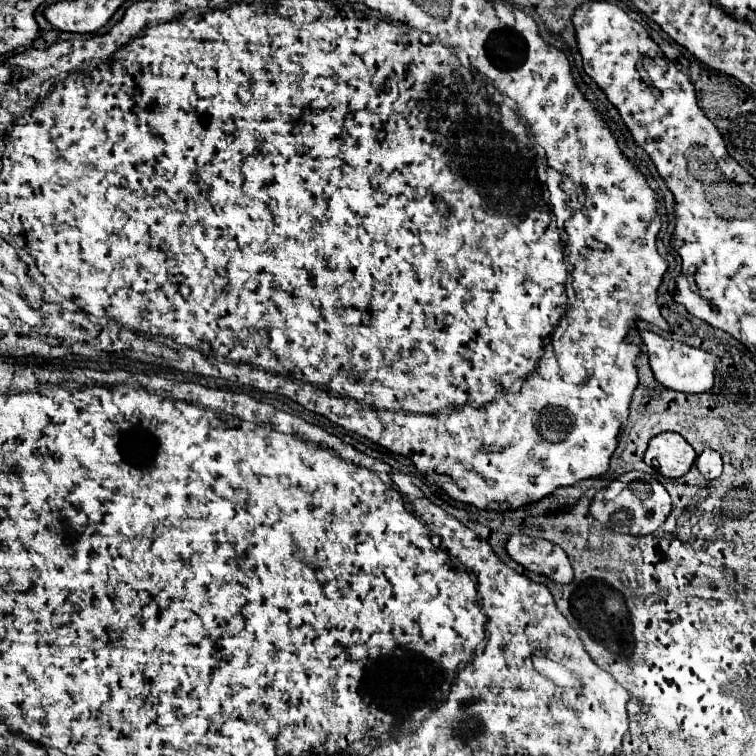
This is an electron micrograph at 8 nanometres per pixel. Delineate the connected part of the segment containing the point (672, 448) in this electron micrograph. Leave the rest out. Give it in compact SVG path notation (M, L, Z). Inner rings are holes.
M662 432L650 440L644 454L646 464L652 464L652 460L658 460L658 472L662 476L678 478L692 468L696 452L680 434Z

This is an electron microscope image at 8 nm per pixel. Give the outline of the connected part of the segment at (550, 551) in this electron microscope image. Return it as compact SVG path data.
M526 534L510 536L506 550L512 560L522 564L530 572L544 574L560 584L572 582L574 574L566 552L548 540L530 538Z

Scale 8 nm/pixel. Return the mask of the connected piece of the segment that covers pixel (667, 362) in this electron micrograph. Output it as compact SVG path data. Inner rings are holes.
M642 330L640 336L648 348L650 368L662 386L666 386L670 390L678 390L678 392L706 392L714 386L714 372L716 372L716 366L720 362L718 356L708 354L700 348L692 348L684 342L666 340L650 330Z

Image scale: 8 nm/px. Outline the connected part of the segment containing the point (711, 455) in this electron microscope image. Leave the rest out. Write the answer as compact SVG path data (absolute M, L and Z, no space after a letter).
M704 450L698 456L696 466L704 478L718 478L722 474L722 456L714 450Z

